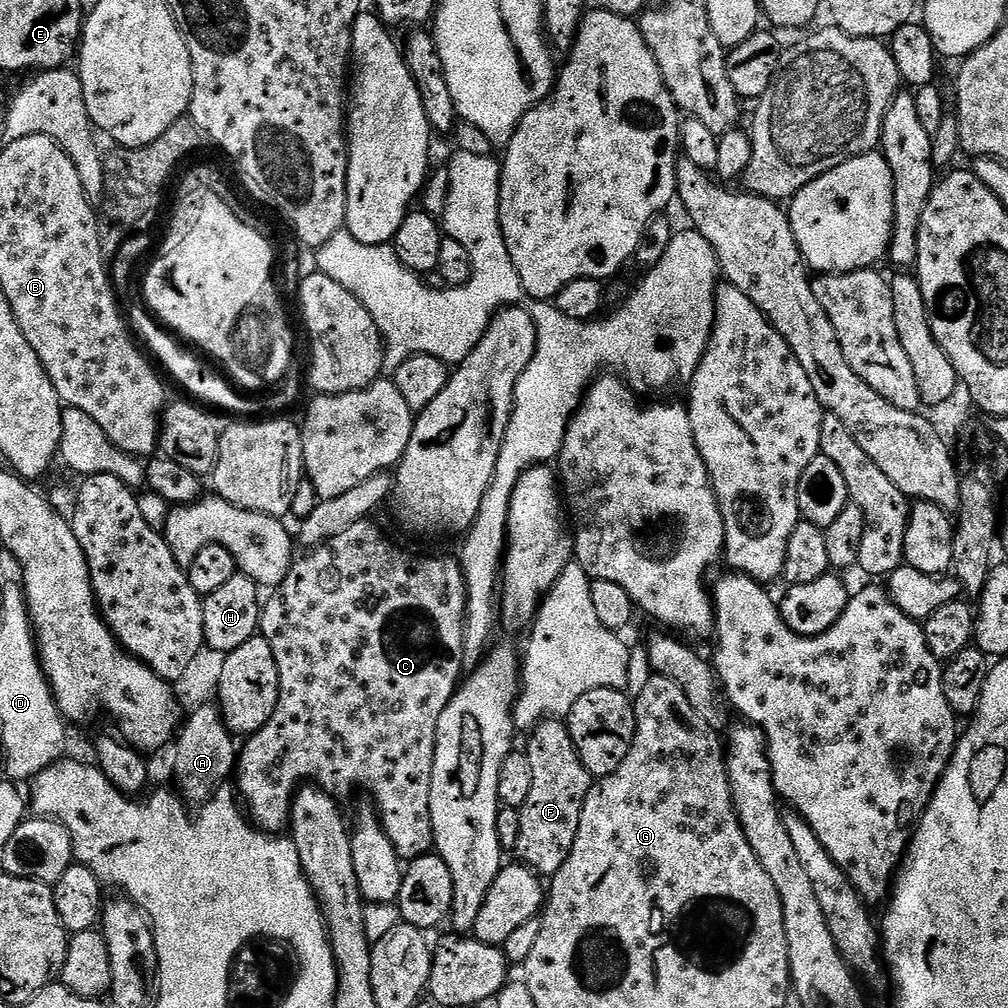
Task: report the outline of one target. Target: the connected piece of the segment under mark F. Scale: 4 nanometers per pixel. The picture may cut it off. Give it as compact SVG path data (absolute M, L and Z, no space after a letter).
M545 718L527 733L526 751L530 758L530 770L534 777L534 786L530 786L530 795L519 809L521 822L518 842L514 849L515 857L527 865L532 871L542 876L553 876L565 864L573 849L578 834L578 822L582 818L582 806L592 789L594 777L582 766L582 758L578 758L578 750L574 750L574 742L568 733L567 723L560 718Z

